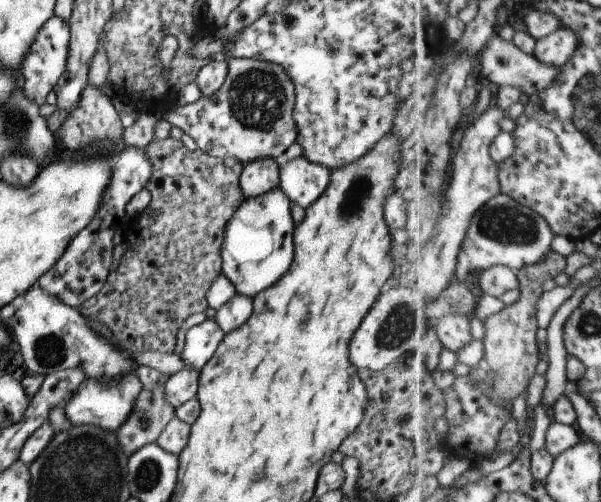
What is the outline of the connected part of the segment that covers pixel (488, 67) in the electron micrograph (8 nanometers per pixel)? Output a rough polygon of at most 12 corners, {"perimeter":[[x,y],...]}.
{"perimeter":[[498,33],[480,60],[484,81],[529,96],[551,88],[559,66]]}

